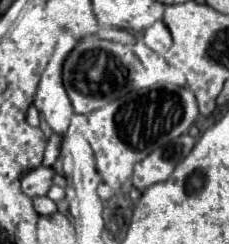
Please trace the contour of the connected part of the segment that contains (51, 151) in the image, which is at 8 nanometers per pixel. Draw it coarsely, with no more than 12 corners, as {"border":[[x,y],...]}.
{"border":[[51,134],[45,148],[45,166],[59,158],[63,134]]}

